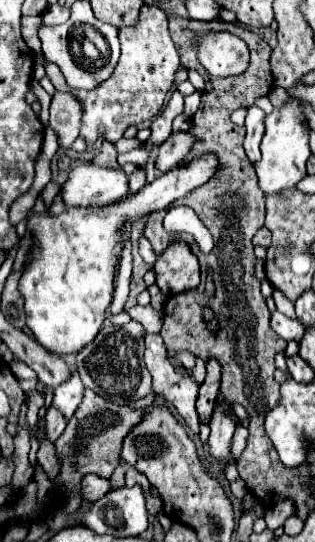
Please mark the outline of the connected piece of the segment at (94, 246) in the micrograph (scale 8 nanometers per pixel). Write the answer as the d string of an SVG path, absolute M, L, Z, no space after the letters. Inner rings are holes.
M208 152L160 174L138 194L128 194L126 200L118 200L98 210L68 208L56 218L48 212L36 216L30 210L28 228L34 232L34 250L30 252L26 272L20 278L20 292L24 296L26 324L36 342L50 354L58 356L74 356L88 346L102 328L106 308L112 300L114 272L118 264L116 246L122 246L122 224L130 224L154 210L168 208L174 200L184 198L198 186L206 184L218 170L218 156Z

